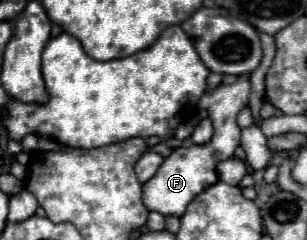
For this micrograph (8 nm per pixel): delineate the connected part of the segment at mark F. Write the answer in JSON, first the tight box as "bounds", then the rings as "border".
{"bounds":[143,75,249,217],"border":[[[249,75],[239,77],[237,83],[233,85],[219,85],[215,91],[205,93],[199,101],[203,109],[209,111],[209,117],[213,121],[213,131],[215,135],[211,137],[209,143],[195,145],[195,143],[185,143],[177,147],[159,167],[155,177],[151,177],[147,183],[143,183],[143,203],[149,211],[157,211],[161,215],[173,215],[181,217],[195,199],[195,195],[203,193],[211,183],[219,181],[219,175],[215,171],[217,163],[231,159],[235,149],[241,145],[241,129],[237,125],[237,115],[239,111],[249,103]]]}

